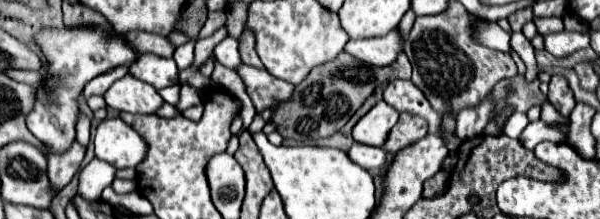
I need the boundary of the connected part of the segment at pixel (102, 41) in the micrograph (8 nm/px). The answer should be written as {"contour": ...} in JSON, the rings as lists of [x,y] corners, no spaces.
{"contour":[[[91,27],[63,29],[63,31],[43,29],[35,35],[35,41],[43,47],[43,53],[47,55],[51,67],[47,69],[49,75],[45,77],[43,95],[39,91],[33,111],[27,115],[27,127],[37,139],[49,145],[49,153],[53,151],[61,153],[75,139],[75,121],[79,111],[77,95],[85,87],[85,83],[89,83],[93,77],[117,65],[133,63],[137,59],[137,53],[119,35],[109,39],[101,29],[91,29]]]}

